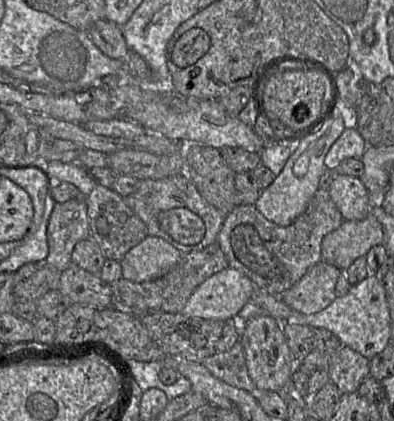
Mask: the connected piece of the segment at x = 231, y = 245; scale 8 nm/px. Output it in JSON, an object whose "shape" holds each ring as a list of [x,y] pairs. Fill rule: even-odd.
{"shape":[[[318,189],[306,210],[288,226],[279,226],[269,221],[255,205],[238,205],[226,216],[216,243],[224,252],[229,266],[250,278],[259,289],[278,296],[291,288],[310,267],[322,261],[323,238],[339,228],[343,222],[344,219],[331,199],[329,191]]]}

